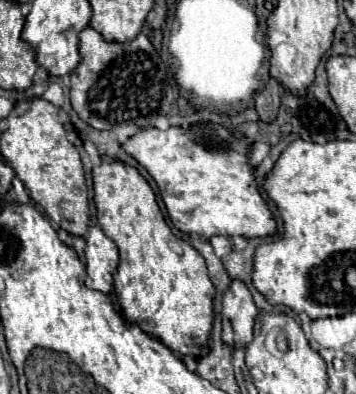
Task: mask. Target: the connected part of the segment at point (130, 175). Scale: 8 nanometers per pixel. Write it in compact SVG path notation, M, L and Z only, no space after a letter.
M101 157L101 165L93 167L93 189L97 205L97 221L103 233L115 241L121 253L119 269L115 273L115 293L121 303L123 317L129 323L139 325L147 335L159 339L175 353L195 355L201 345L207 343L213 325L213 295L215 287L207 275L205 259L201 253L191 247L187 241L173 235L165 217L157 205L157 197L149 187L147 179L131 165L125 165L117 159Z

